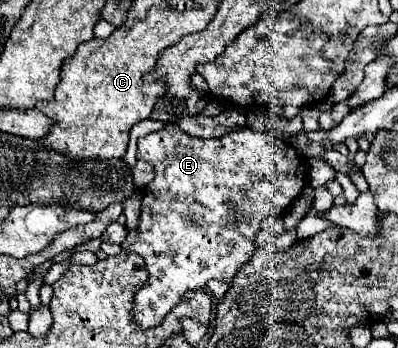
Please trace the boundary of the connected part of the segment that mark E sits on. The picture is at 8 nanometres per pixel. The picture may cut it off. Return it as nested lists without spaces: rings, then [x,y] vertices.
[[[168,122],[162,130],[156,130],[156,132],[150,132],[142,138],[138,138],[138,158],[152,164],[154,170],[156,170],[156,176],[154,180],[146,186],[144,190],[144,198],[142,198],[142,214],[140,214],[140,224],[136,230],[130,230],[128,238],[122,242],[122,248],[128,252],[136,252],[144,258],[146,262],[146,270],[150,272],[148,276],[148,282],[134,294],[134,308],[132,308],[132,320],[136,324],[140,324],[142,328],[154,328],[160,324],[160,320],[164,320],[164,316],[172,310],[172,306],[180,304],[186,296],[186,292],[190,290],[200,290],[206,286],[206,282],[210,278],[216,278],[216,280],[224,280],[224,282],[232,282],[232,276],[252,258],[254,254],[254,238],[256,234],[260,232],[260,222],[262,218],[266,216],[282,216],[290,210],[292,202],[302,194],[304,186],[306,186],[306,160],[303,161],[300,152],[294,148],[288,142],[284,142],[282,138],[278,136],[272,136],[270,132],[258,132],[258,130],[252,130],[252,128],[242,128],[242,130],[232,130],[232,132],[226,132],[224,136],[220,138],[194,138],[194,136],[188,136],[186,132],[182,132],[178,128],[178,124],[174,122]]]

